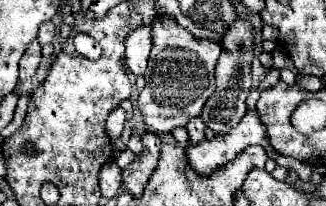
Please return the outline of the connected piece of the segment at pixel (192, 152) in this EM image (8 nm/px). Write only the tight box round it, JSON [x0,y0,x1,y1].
[186,111,268,177]

